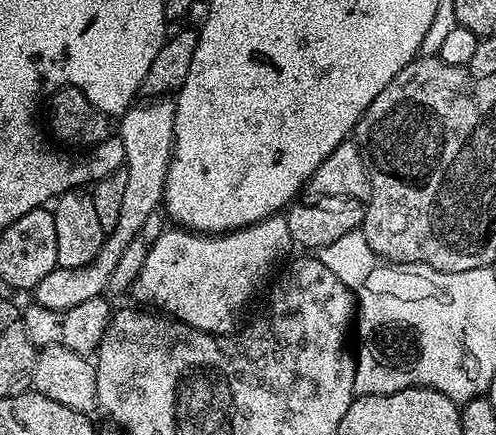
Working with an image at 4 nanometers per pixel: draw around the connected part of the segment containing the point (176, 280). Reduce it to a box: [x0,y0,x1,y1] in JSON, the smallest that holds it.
[132,215,292,335]

